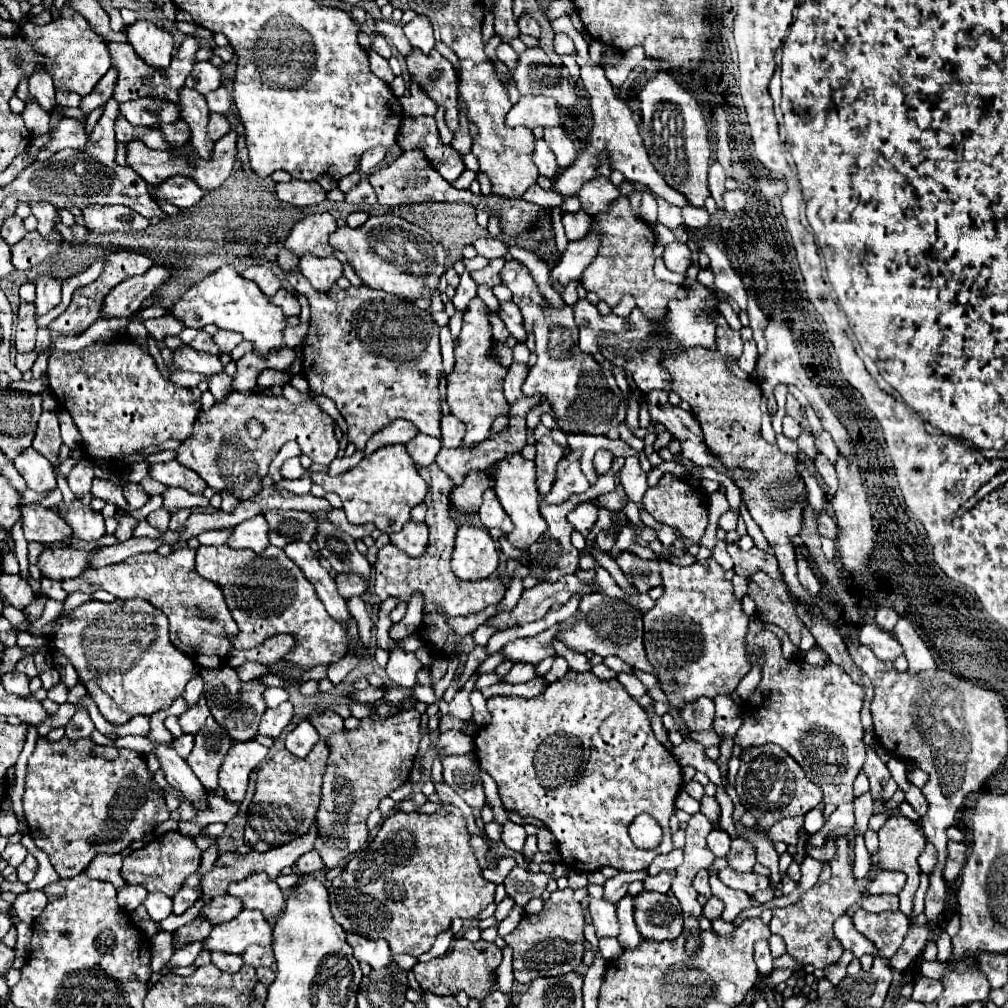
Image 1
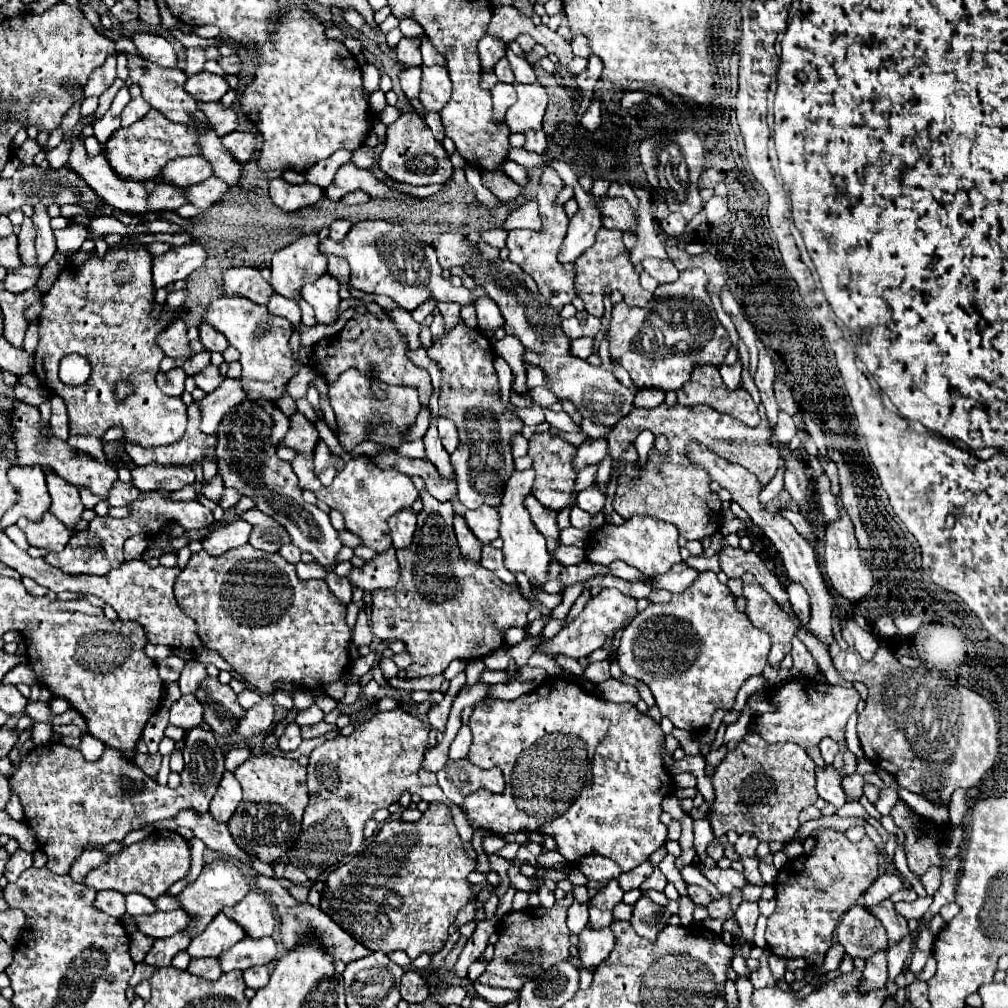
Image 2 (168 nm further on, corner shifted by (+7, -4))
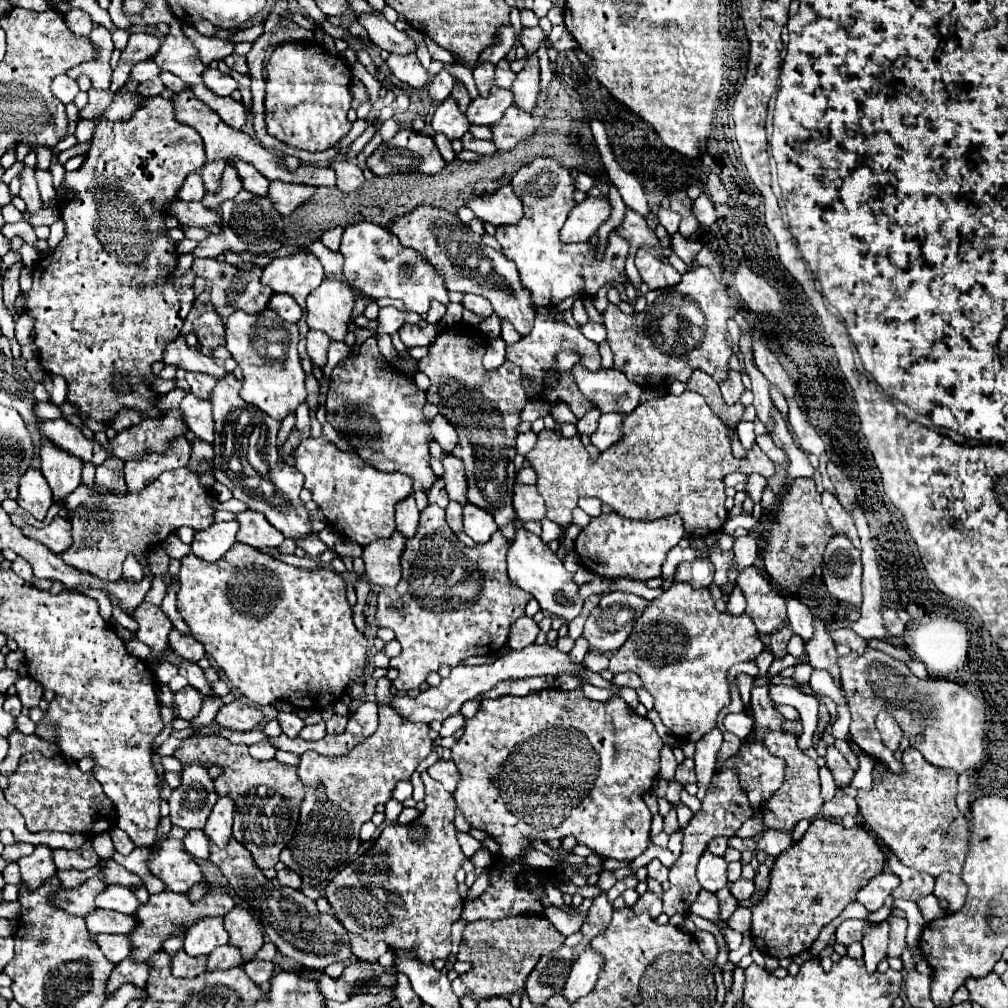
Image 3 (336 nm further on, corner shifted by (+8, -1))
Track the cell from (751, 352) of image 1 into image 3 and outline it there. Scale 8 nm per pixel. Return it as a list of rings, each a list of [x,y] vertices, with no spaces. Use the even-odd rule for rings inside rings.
[[[732,371],[730,373],[730,379],[720,383],[720,389],[722,389],[722,399],[726,405],[734,405],[738,403],[740,395],[744,393],[744,385],[742,385],[742,379],[740,379],[740,373]]]

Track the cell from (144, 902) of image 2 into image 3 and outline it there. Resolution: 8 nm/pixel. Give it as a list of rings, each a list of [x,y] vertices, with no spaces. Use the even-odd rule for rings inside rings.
[[[106,885],[102,895],[98,895],[98,899],[96,899],[96,907],[132,915],[140,907],[140,901],[134,897],[134,893],[128,887]]]

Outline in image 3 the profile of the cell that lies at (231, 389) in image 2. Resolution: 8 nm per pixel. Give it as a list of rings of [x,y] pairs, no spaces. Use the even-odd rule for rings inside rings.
[[[188,393],[180,401],[180,415],[186,427],[200,439],[212,443],[214,441],[214,421],[212,421],[212,403],[196,399]]]

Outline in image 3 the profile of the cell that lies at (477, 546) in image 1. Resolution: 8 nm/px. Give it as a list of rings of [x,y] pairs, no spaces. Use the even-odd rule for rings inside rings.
[[[450,501],[446,507],[446,523],[454,533],[462,531],[462,505],[456,501]]]

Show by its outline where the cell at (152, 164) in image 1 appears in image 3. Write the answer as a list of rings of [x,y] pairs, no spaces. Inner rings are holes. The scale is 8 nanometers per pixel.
[[[212,161],[212,163],[206,163],[200,171],[202,179],[204,179],[204,185],[208,189],[208,193],[218,193],[218,187],[220,187],[220,177],[222,177],[222,171],[224,171],[226,163],[224,161]]]

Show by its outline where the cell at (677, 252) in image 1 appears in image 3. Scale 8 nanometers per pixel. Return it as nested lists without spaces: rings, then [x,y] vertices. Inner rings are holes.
[[[638,249],[634,255],[636,269],[642,277],[642,281],[648,285],[648,289],[666,289],[666,287],[676,287],[682,279],[682,275],[668,265],[666,261],[658,259],[646,249]]]

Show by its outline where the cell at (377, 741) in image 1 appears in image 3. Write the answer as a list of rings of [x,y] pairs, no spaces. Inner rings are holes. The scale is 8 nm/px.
[[[378,709],[380,723],[372,737],[356,745],[344,757],[324,757],[316,751],[300,755],[296,765],[298,777],[306,787],[306,797],[300,807],[300,823],[294,839],[282,849],[280,861],[298,871],[302,885],[322,885],[334,879],[336,869],[348,865],[358,847],[358,831],[362,823],[370,821],[378,803],[392,799],[392,791],[398,781],[410,779],[418,763],[432,751],[432,739],[426,723],[404,721],[394,709]]]

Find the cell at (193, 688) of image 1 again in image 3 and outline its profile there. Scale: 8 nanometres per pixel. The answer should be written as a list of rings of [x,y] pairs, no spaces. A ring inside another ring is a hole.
[[[172,629],[170,631],[170,639],[168,639],[168,645],[184,659],[190,659],[190,661],[200,661],[204,657],[204,647],[202,643],[198,643],[190,633],[180,633],[178,629]]]

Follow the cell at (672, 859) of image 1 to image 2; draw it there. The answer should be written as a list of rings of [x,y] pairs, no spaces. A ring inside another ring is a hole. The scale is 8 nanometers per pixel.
[[[643,862],[643,864],[637,866],[635,870],[621,874],[617,880],[619,880],[619,884],[621,884],[623,890],[633,890],[633,888],[639,888],[639,886],[643,884],[643,880],[645,880],[653,870],[655,870],[655,864]]]

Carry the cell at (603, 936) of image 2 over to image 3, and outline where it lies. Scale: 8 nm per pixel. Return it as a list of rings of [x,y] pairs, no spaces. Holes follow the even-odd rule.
[[[586,947],[580,953],[580,957],[574,961],[574,967],[568,975],[566,987],[560,993],[570,1005],[594,989],[594,983],[598,979],[598,971],[602,969],[602,961],[604,961],[602,955],[594,953],[590,947]]]

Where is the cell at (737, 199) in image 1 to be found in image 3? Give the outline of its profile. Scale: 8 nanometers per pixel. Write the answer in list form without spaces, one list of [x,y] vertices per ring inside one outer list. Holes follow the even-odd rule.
[[[702,193],[702,195],[692,203],[692,211],[694,211],[694,215],[696,215],[696,219],[698,219],[698,223],[700,223],[700,225],[712,223],[712,221],[714,221],[714,217],[716,217],[714,205],[712,205],[712,201],[708,199],[708,195],[706,195],[706,193]]]

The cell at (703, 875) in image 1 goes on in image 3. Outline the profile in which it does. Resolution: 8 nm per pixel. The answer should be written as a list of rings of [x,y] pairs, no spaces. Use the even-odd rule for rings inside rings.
[[[700,891],[698,899],[690,905],[690,913],[694,915],[700,915],[712,923],[718,923],[718,899],[714,893],[710,891]]]

